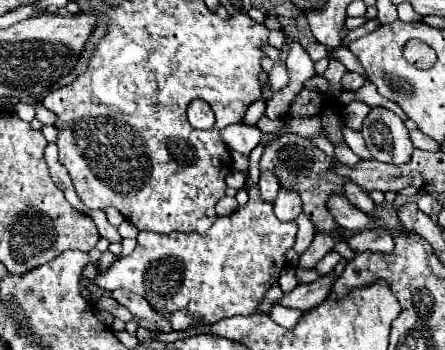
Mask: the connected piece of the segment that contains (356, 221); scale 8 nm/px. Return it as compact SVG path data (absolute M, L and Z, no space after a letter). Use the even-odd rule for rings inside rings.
M337 193L329 195L327 209L335 217L335 221L339 223L339 227L343 227L343 229L361 231L361 229L371 227L369 217L363 211L359 211L355 205L351 205L345 195L337 195Z

